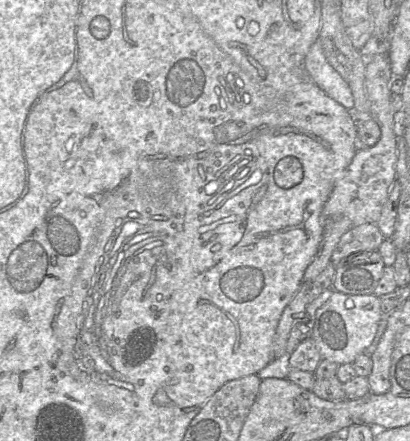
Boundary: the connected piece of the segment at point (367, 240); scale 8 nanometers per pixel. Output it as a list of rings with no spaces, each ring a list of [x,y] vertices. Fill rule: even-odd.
[[[377,224],[352,227],[340,238],[332,253],[331,262],[335,265],[352,253],[378,250],[384,239]]]

